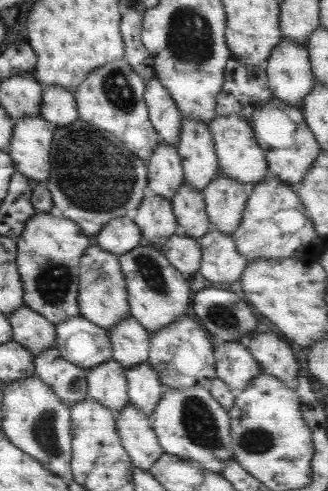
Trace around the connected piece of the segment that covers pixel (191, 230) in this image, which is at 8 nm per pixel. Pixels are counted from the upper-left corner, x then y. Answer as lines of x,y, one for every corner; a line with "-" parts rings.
186,182
171,198
173,213
180,231
190,238
199,239
211,228
211,220
205,211
202,191
191,188

